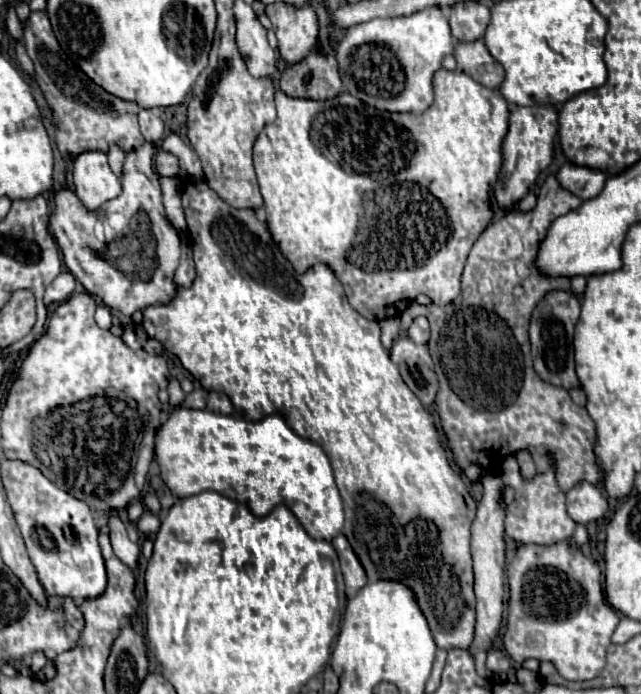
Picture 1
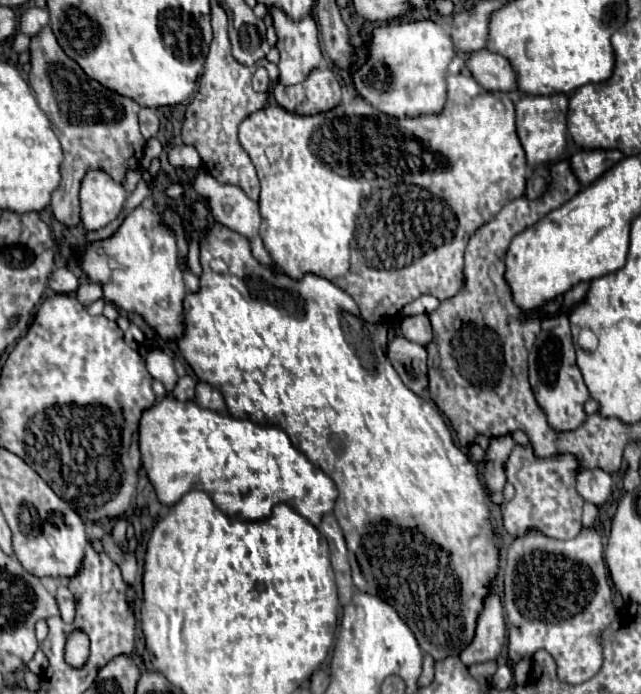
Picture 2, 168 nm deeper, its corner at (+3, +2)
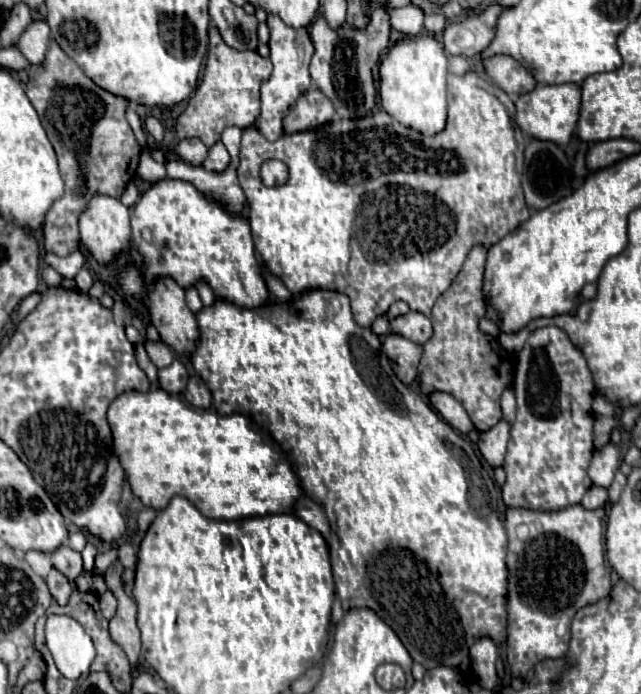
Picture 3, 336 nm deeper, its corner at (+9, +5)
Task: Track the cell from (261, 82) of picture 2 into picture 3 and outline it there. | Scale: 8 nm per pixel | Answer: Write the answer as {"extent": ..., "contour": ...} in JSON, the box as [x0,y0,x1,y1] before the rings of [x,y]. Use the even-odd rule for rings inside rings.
{"extent":[257,14,313,140],"contour":[[[269,14],[267,26],[271,32],[269,48],[271,48],[273,72],[271,78],[261,86],[261,116],[257,120],[257,128],[267,140],[277,140],[277,136],[283,136],[285,112],[289,112],[289,108],[297,102],[297,98],[311,88],[309,60],[313,56],[313,42],[309,40],[309,32],[305,28],[295,30],[287,26],[279,16]]]}

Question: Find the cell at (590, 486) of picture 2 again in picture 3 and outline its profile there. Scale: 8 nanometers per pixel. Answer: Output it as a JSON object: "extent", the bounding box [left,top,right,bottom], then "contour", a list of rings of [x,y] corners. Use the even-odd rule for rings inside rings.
{"extent":[589,440,621,486],"contour":[[[609,440],[609,444],[605,444],[605,448],[601,448],[601,450],[597,450],[591,460],[589,478],[593,480],[593,484],[609,486],[619,468],[619,460],[621,460],[621,446]]]}

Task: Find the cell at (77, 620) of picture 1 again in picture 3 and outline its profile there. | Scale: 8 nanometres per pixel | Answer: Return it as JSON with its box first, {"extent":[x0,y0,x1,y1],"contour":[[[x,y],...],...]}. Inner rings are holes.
{"extent":[47,568,71,604],"contour":[[[55,568],[49,572],[47,576],[47,586],[49,586],[49,592],[53,594],[53,598],[59,602],[59,604],[67,604],[69,596],[71,596],[71,584],[67,580],[65,574],[57,572]]]}

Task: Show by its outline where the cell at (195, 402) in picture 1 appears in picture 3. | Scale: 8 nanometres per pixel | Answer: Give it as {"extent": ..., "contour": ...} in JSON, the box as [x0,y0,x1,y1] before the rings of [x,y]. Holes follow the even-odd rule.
{"extent":[159,360,189,394],"contour":[[[175,360],[171,366],[159,370],[159,386],[169,394],[181,394],[187,386],[189,374],[181,360]]]}

